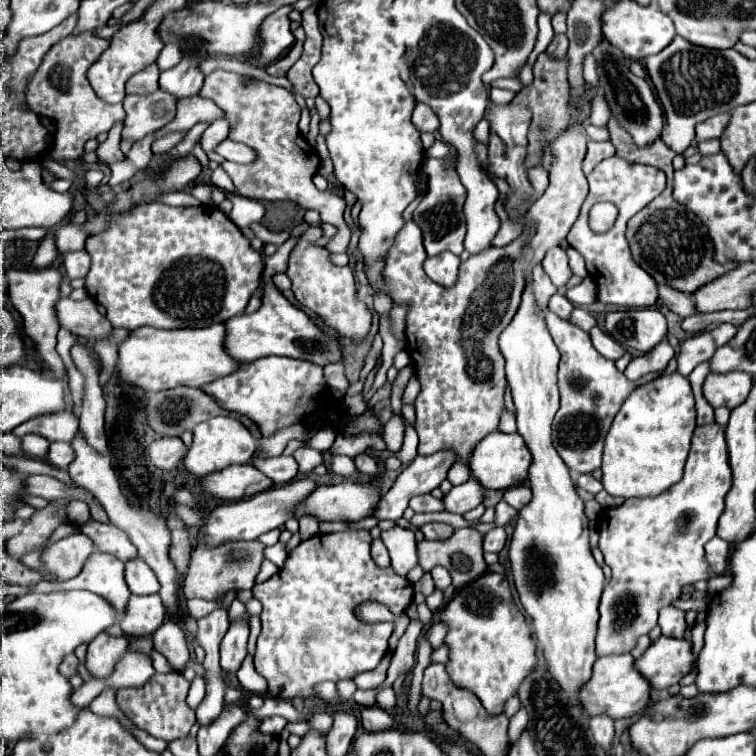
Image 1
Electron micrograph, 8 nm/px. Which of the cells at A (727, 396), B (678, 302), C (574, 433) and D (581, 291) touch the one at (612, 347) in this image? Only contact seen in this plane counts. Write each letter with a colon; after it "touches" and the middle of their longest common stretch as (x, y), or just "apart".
A: apart
B: apart
C: touches (598, 350)
D: apart

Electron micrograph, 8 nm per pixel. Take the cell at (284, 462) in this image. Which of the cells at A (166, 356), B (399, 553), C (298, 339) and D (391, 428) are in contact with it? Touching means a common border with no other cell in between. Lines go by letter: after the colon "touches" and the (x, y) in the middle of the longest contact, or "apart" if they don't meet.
A: apart
B: apart
C: apart
D: apart

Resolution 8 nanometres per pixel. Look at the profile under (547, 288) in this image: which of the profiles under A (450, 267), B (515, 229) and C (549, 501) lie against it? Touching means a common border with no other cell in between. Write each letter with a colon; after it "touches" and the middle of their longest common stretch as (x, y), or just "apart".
A: apart
B: apart
C: touches (534, 298)

